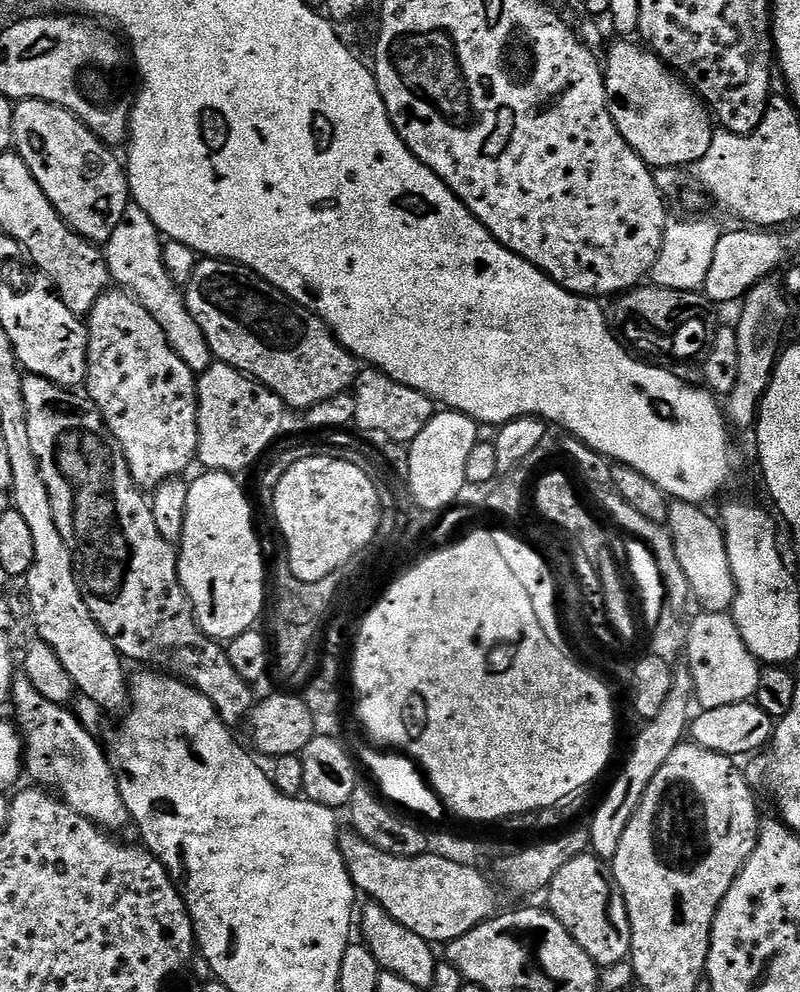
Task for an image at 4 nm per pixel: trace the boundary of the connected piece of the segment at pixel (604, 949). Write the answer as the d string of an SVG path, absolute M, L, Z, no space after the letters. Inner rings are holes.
M585 854L578 858L570 858L558 874L548 883L547 911L551 912L562 926L586 950L586 954L601 969L612 968L629 959L632 954L630 942L630 918L626 914L626 902L612 878L609 865L597 856Z

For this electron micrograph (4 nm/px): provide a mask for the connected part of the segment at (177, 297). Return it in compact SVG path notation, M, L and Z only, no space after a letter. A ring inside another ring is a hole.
M130 202L126 206L126 214L122 214L118 227L114 229L114 234L110 234L102 251L109 277L115 283L117 280L120 283L117 285L133 296L152 315L154 322L158 322L158 326L162 326L162 334L166 334L166 342L170 342L174 354L178 354L192 372L201 374L211 367L214 357L206 342L206 334L202 334L202 328L194 322L194 318L190 318L181 285L174 283L171 274L164 268L164 245L162 234L154 222L150 222L150 214Z

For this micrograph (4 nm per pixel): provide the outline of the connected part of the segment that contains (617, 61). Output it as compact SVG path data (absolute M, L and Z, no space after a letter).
M617 39L603 65L606 102L614 126L649 168L683 169L710 150L714 120L699 96L655 52L639 43Z

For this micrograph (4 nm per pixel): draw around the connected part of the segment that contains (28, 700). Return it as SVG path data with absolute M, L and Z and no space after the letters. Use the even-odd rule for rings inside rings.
M17 675L12 687L11 707L16 707L14 723L24 738L24 772L33 785L63 800L78 814L99 824L109 833L129 827L126 802L118 790L116 772L110 766L105 749L84 729L84 724L69 709L42 698L27 676Z

